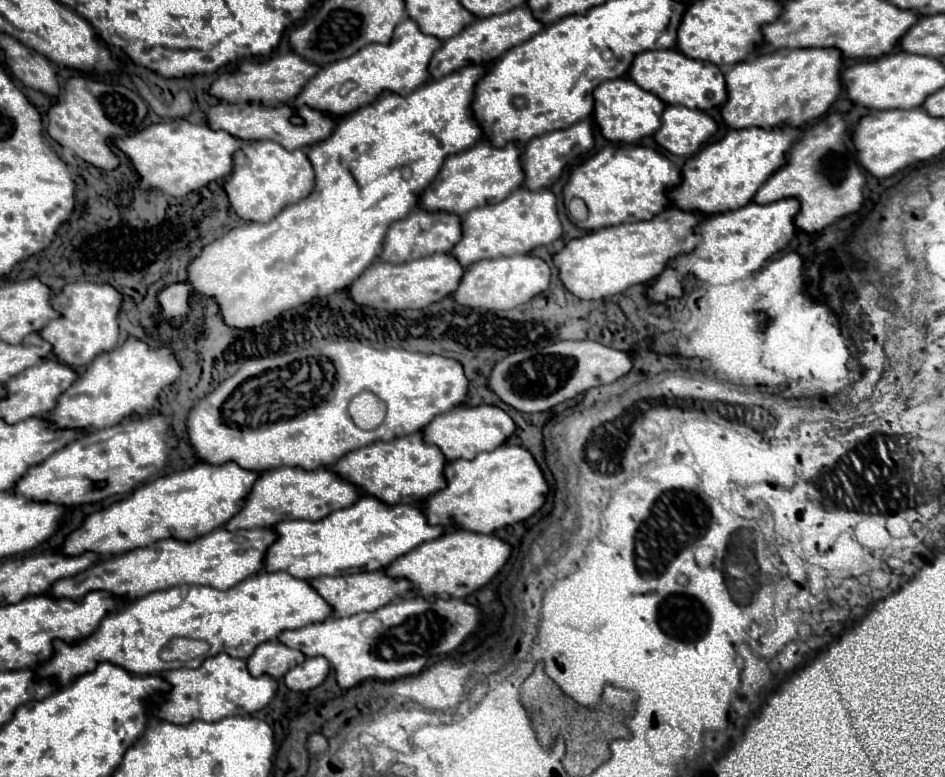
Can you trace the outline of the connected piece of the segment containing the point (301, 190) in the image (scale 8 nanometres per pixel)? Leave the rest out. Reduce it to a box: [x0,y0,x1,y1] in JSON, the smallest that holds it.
[224,141,314,223]

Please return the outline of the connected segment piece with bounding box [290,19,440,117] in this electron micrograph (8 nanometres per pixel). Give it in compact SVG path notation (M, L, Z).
M404 19L388 45L366 45L352 57L342 61L334 61L334 65L326 65L318 69L318 73L302 87L300 95L290 101L292 109L308 105L316 111L340 117L356 111L362 105L376 101L384 91L392 91L396 95L408 95L416 87L428 81L426 65L438 49L440 41L436 37L424 35L412 19Z

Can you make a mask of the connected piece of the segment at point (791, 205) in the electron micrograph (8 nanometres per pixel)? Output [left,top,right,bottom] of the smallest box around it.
[646,199,800,303]

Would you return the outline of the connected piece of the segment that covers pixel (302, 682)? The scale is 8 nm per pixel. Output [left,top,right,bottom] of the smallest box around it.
[284,657,330,691]

